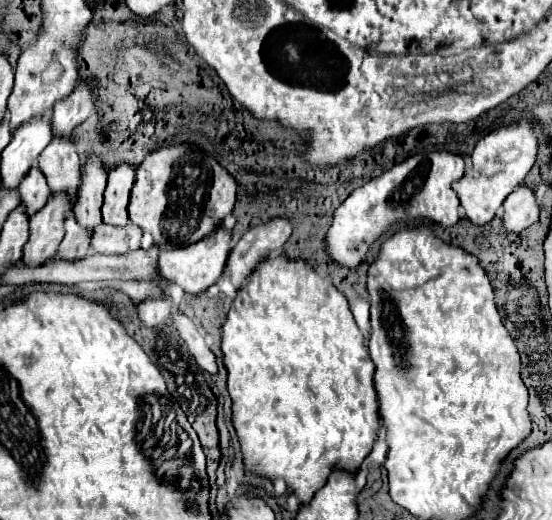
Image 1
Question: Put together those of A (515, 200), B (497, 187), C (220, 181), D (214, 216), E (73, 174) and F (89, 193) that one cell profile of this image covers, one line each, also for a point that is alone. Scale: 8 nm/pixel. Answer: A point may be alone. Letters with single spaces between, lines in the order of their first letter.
A
B
C D
E
F

